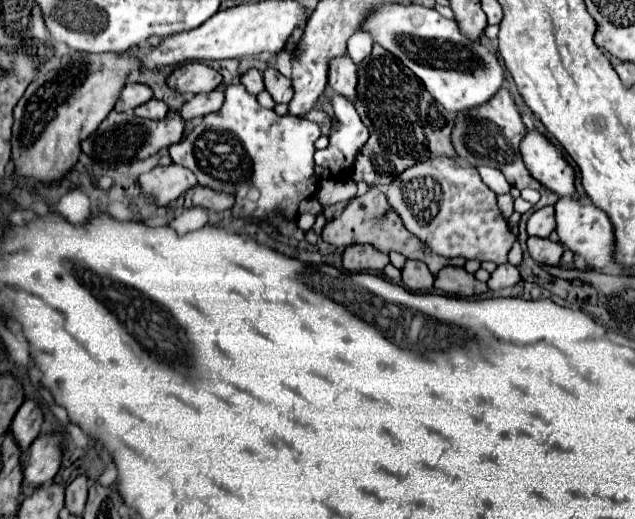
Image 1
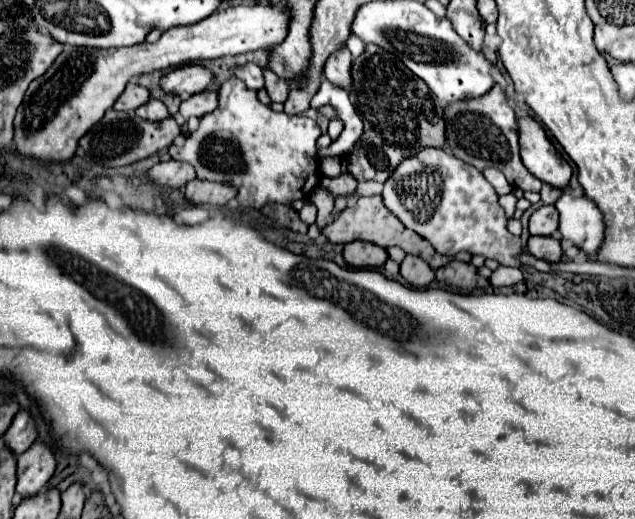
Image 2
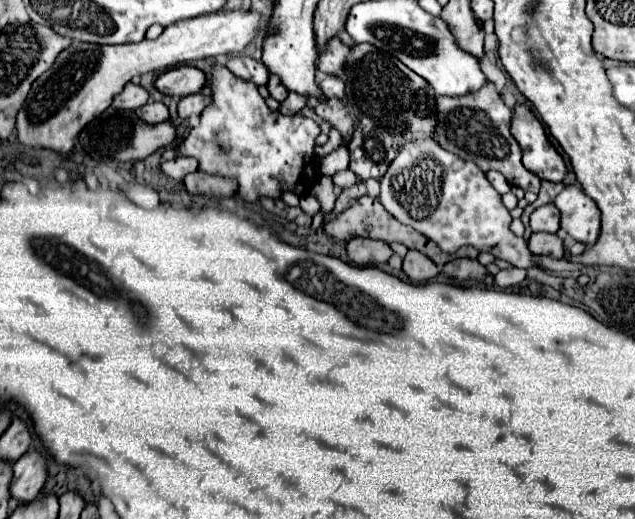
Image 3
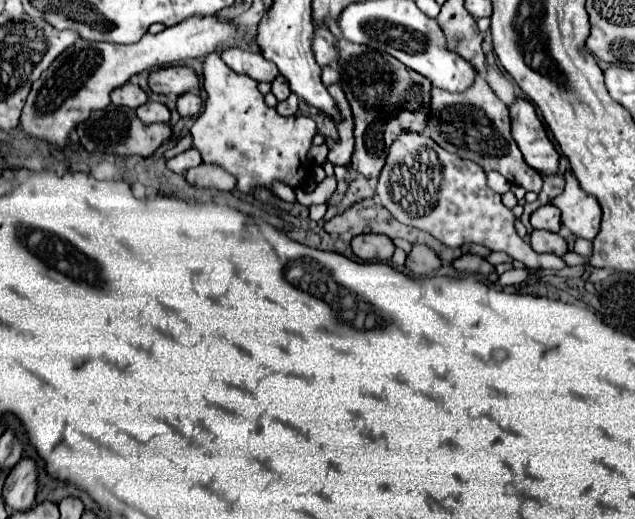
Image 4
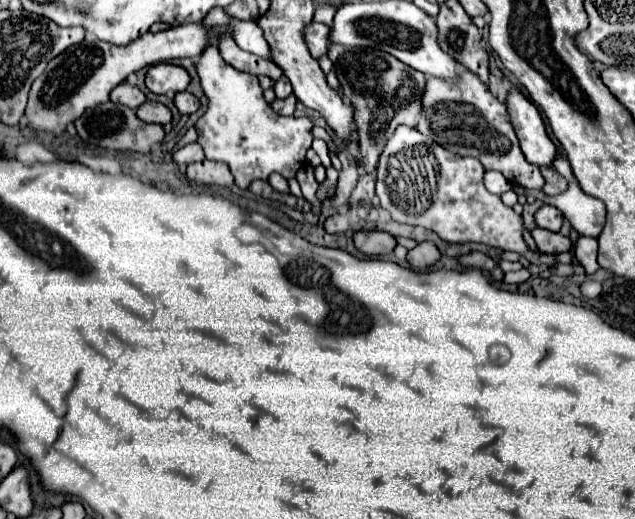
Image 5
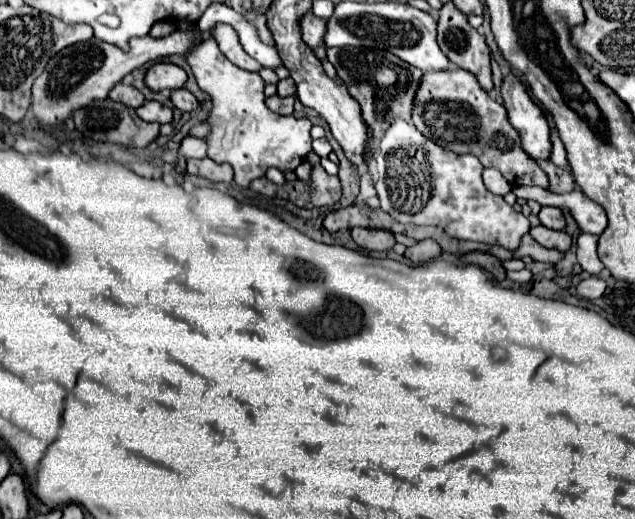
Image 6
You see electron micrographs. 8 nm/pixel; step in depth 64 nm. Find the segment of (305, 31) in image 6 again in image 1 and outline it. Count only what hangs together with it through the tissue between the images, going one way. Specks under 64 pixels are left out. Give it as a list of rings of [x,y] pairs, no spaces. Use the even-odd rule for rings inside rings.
[[[348,54],[338,56],[330,62],[328,68],[328,86],[348,100],[356,100],[356,64],[350,60]]]

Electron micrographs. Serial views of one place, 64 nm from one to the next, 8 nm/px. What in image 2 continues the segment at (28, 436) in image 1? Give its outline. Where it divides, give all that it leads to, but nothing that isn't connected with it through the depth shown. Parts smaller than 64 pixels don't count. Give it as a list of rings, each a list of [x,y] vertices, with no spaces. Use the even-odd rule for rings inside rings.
[[[20,410],[4,434],[4,444],[8,450],[12,450],[12,454],[20,456],[34,444],[34,440],[36,440],[34,418],[26,410]]]

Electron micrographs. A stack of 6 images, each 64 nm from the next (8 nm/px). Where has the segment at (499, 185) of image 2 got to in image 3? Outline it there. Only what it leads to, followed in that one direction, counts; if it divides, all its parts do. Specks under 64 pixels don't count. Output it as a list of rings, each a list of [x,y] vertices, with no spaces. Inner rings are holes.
[[[490,170],[486,176],[488,176],[490,184],[494,186],[494,190],[496,190],[498,194],[506,194],[506,192],[510,192],[510,184],[506,182],[506,178],[504,178],[500,172],[496,172],[496,170]]]

